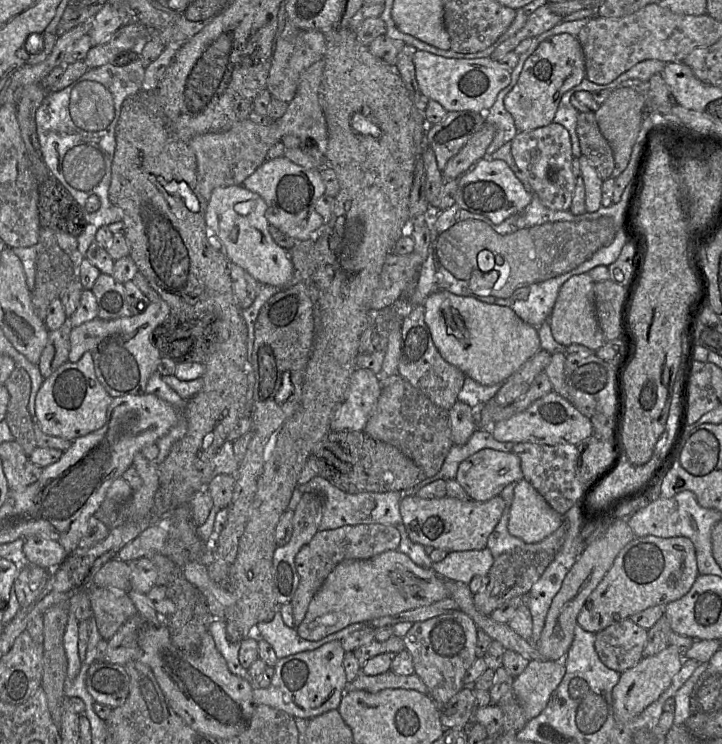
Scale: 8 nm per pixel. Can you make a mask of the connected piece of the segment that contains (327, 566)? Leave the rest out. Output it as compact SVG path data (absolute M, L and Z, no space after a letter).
M386 524L347 525L318 531L312 540L301 548L295 558L299 585L291 601L294 627L297 628L302 623L311 600L339 563L344 560L365 560L388 550L398 550L400 540L399 530L393 525Z

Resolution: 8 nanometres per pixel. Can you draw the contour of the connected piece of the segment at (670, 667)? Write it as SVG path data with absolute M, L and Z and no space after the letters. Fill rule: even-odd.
M668 645L660 653L643 657L635 666L621 673L612 691L613 712L616 722L628 723L656 701L669 687L673 677L679 672L683 657L675 646Z

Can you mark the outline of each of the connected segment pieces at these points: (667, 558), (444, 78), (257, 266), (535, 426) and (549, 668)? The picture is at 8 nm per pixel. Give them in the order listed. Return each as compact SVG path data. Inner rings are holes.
M687 537L634 538L617 555L611 568L586 599L577 616L585 631L598 633L649 607L665 606L689 592L699 575L694 544Z
M417 50L413 55L419 89L426 100L440 103L446 111L485 113L496 101L498 93L509 85L511 71L488 58L452 59Z
M243 186L218 187L212 191L205 213L206 225L231 264L238 265L263 285L286 287L296 279L289 251L273 240L265 218L266 204Z
M554 391L536 400L524 411L495 424L490 430L500 442L530 442L543 445L578 445L593 435L593 425L589 418L581 414L567 399Z
M531 660L513 682L513 694L527 720L537 717L565 675L563 661Z

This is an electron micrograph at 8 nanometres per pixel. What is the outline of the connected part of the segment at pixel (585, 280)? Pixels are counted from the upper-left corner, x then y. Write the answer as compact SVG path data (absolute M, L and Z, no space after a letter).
M582 273L569 278L560 288L550 316L552 335L557 343L565 347L579 344L593 351L606 343L596 317L594 284L588 273Z

